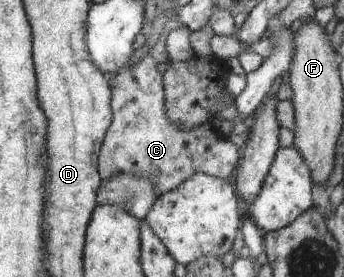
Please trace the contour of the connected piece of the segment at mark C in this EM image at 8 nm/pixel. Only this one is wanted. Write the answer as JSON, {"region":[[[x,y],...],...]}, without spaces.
{"region":[[[149,54],[132,70],[124,69],[114,78],[113,124],[101,146],[102,178],[134,171],[153,182],[157,196],[176,189],[194,173],[228,178],[240,160],[238,148],[228,139],[221,139],[218,129],[210,130],[204,124],[198,129],[181,131],[169,121],[165,110],[164,78],[157,65]]]}

